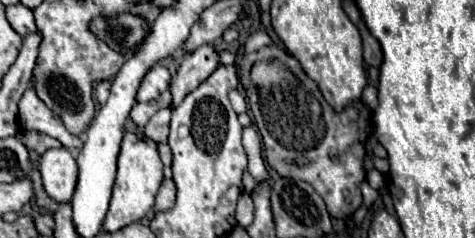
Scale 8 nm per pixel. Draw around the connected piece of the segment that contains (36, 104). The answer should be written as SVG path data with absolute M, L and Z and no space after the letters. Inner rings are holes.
M28 86L22 100L20 100L20 112L18 112L18 120L20 126L26 130L38 130L44 132L56 140L60 140L66 148L80 148L82 140L78 136L72 136L64 124L60 124L60 120L56 120L52 116L52 112L48 112L46 104L36 96L34 88Z

